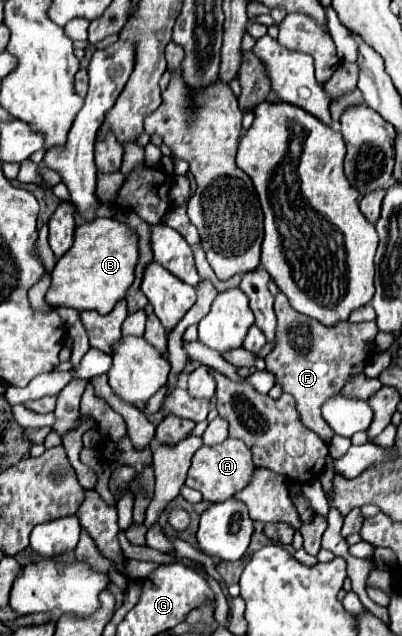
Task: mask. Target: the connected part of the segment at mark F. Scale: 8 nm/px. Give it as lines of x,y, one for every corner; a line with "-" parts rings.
275,295
275,315
277,315
277,341
273,351
265,357
265,369
275,375
275,383
281,385
283,393
295,397
295,409
301,423
317,433
325,443
331,441
333,431
321,419
321,403
329,395
337,395
349,381
351,373
361,373
367,365
367,343
373,343
377,337
377,325
371,323
339,323
337,327
321,327
315,319
309,319
293,307
289,307
285,295

